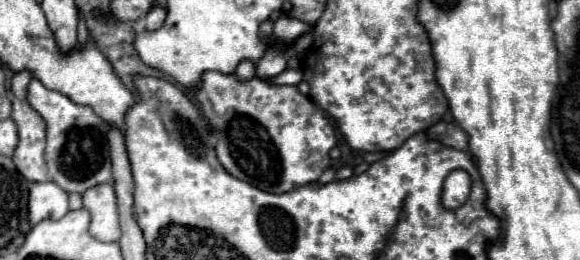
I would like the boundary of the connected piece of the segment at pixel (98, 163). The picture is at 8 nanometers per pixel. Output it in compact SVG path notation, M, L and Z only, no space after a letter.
M39 79L29 83L27 95L31 107L43 117L47 125L47 167L49 177L67 193L83 193L95 185L111 181L111 157L105 141L105 121L85 105L73 103L59 91L43 87Z

